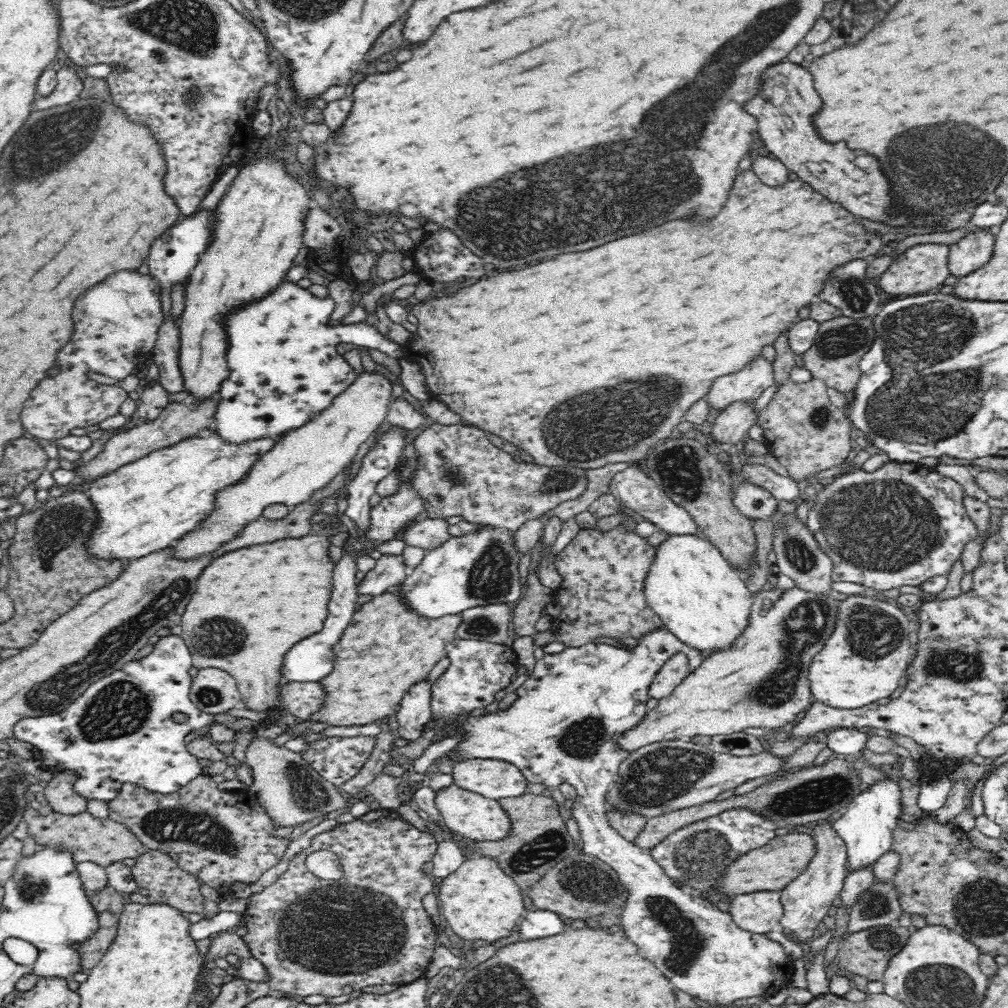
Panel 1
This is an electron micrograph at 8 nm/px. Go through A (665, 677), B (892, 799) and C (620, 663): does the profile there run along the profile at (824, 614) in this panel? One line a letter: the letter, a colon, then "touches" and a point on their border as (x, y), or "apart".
A: touches (675, 686)
B: apart
C: touches (625, 732)

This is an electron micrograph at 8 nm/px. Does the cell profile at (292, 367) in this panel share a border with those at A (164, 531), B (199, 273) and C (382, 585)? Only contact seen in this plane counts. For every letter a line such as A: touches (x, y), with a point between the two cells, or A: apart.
A: touches (246, 440)
B: touches (228, 335)
C: apart

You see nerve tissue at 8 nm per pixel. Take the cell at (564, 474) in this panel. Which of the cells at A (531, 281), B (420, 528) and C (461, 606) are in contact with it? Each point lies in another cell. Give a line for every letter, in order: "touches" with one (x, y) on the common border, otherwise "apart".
A: touches (558, 466)
B: touches (436, 518)
C: touches (497, 526)

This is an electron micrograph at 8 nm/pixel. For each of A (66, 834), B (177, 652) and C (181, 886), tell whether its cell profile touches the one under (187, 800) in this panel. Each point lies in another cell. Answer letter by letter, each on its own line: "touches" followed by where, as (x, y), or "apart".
A: touches (130, 830)
B: touches (151, 790)
C: touches (175, 863)

